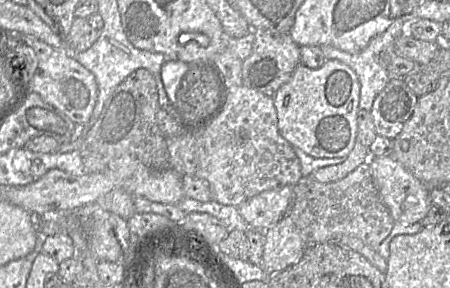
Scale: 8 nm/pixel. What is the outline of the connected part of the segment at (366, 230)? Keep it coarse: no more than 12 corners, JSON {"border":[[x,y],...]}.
{"border":[[369,161],[335,182],[294,185],[305,246],[348,235],[375,248],[395,223]]}

